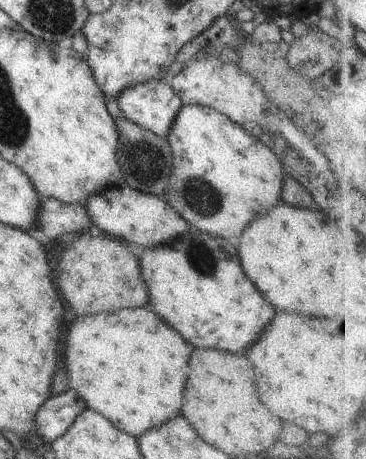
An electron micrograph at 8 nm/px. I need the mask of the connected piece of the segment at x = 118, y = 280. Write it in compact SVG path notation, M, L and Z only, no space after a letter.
M97 231L83 232L74 237L74 240L63 250L59 262L57 262L57 280L59 280L59 292L69 302L71 310L75 310L77 316L89 316L97 312L111 312L119 308L135 308L139 304L148 306L148 290L141 274L138 258L125 248L120 239L108 236Z

